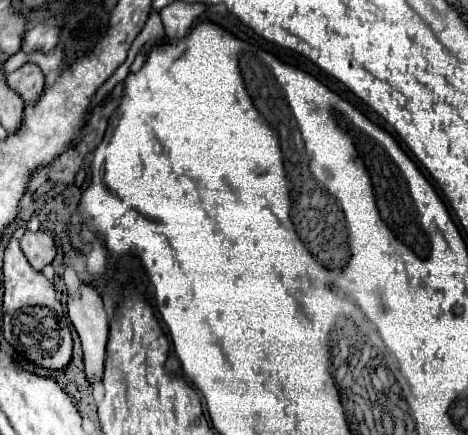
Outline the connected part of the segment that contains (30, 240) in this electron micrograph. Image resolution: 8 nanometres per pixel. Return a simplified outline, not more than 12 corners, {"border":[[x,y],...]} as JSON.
{"border":[[25,232],[19,244],[35,270],[51,264],[55,244],[47,232]]}

